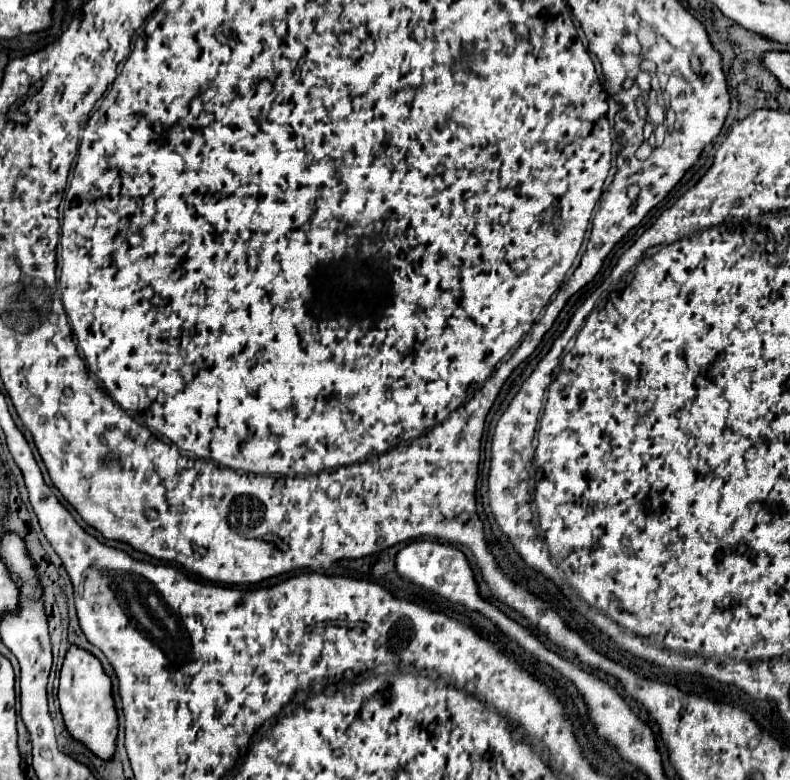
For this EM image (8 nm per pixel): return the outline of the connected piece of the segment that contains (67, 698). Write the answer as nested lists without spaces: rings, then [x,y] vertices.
[[[70,647],[60,671],[58,703],[64,725],[72,739],[86,745],[96,757],[108,761],[116,753],[118,737],[118,713],[112,699],[112,681],[104,673],[100,661],[80,647]]]

